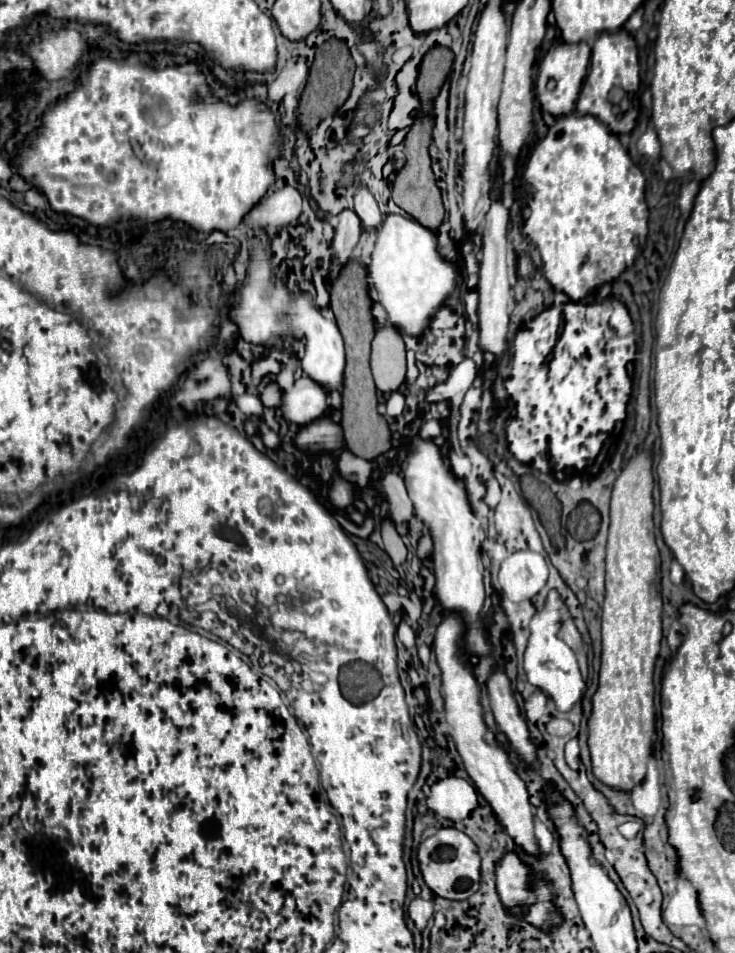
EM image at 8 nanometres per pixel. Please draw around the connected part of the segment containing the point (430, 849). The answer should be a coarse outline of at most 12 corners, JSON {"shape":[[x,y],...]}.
{"shape":[[440,828],[418,848],[428,888],[466,900],[480,888],[476,844]]}

